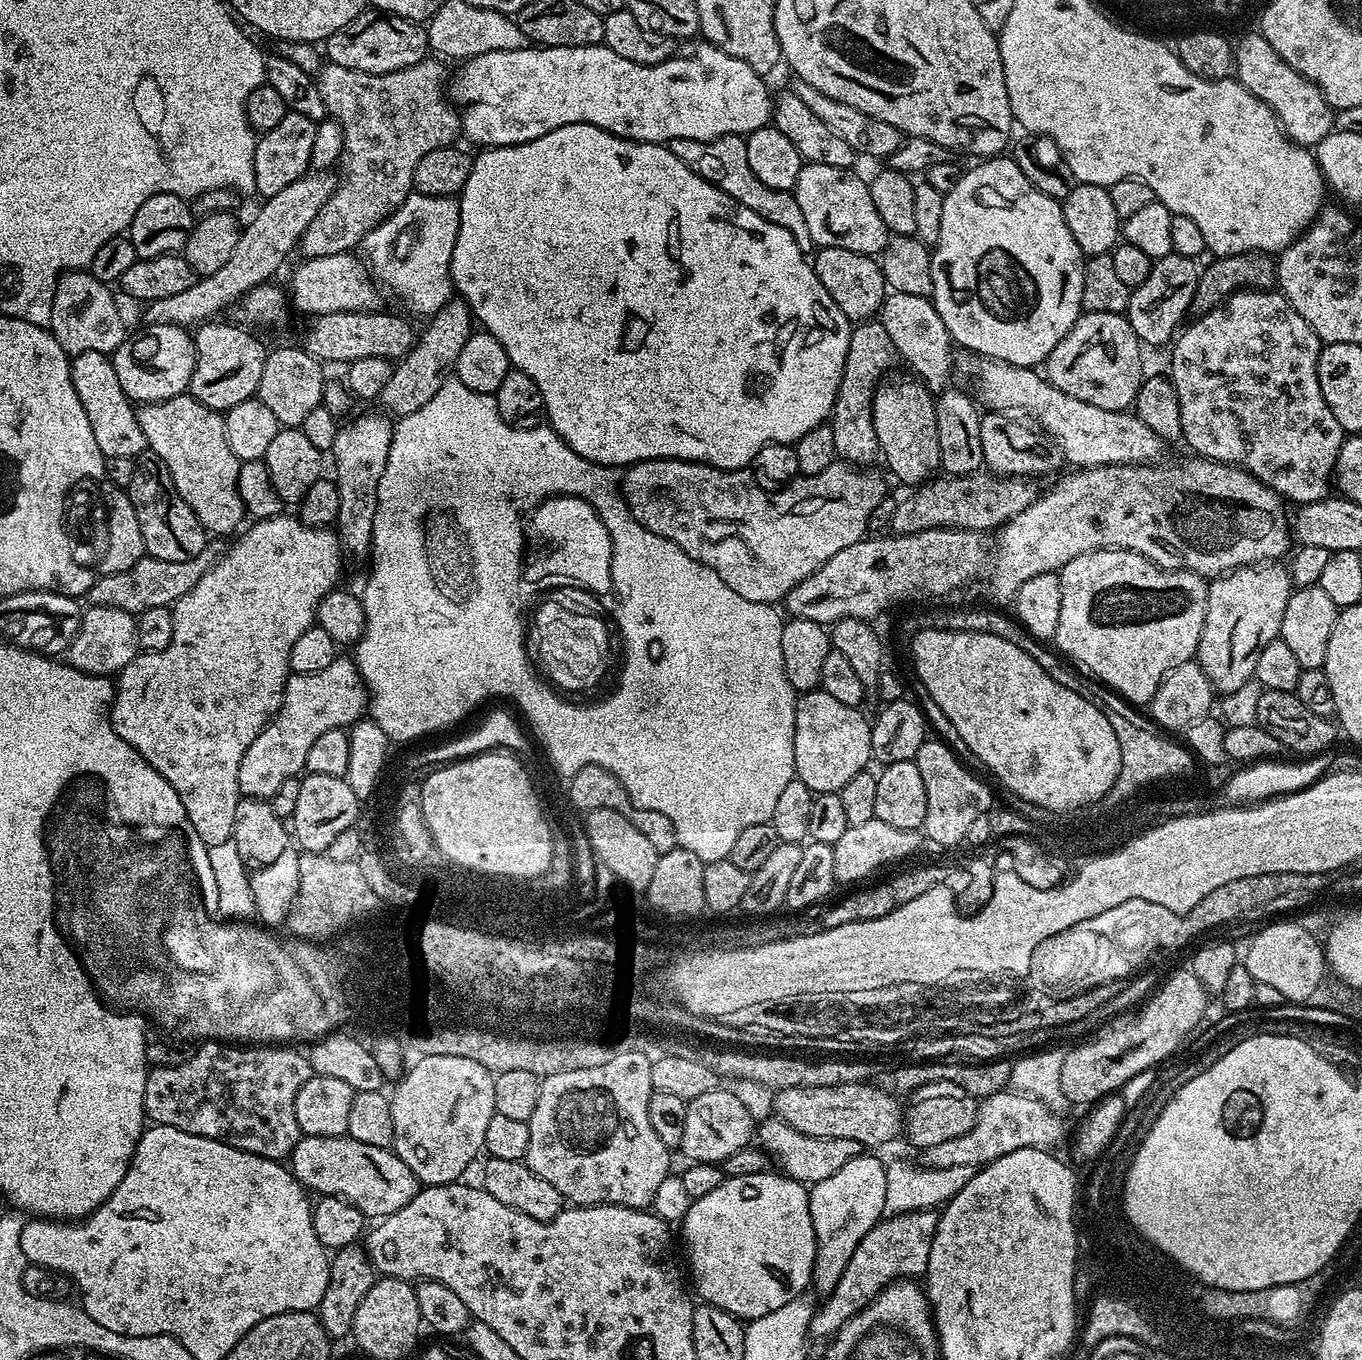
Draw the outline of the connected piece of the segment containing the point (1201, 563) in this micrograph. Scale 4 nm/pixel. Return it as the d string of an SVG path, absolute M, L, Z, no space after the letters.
M1191 458L1185 464L1172 464L1169 468L1156 468L1160 466L1153 466L1151 463L1147 464L1106 464L1102 468L1086 468L1083 470L1073 471L1073 476L1068 476L1065 480L1060 480L1048 493L1037 495L1036 501L1030 506L1026 506L1026 510L1022 510L1018 514L1014 514L1014 518L1010 518L1001 524L998 531L995 533L996 536L996 548L994 544L994 556L996 552L996 596L1000 600L1004 600L1011 597L1017 590L1018 586L1022 586L1022 582L1026 582L1026 578L1034 578L1034 574L1046 574L1047 572L1059 572L1063 568L1066 562L1070 562L1074 558L1078 558L1082 554L1087 552L1097 552L1099 548L1124 548L1127 552L1136 552L1139 556L1145 556L1146 559L1150 561L1151 564L1156 564L1159 568L1171 568L1173 570L1179 570L1181 572L1192 572L1196 576L1202 576L1205 578L1215 578L1218 576L1223 576L1225 572L1232 572L1236 568L1246 568L1249 566L1259 566L1265 562L1276 562L1281 559L1280 555L1284 551L1287 553L1289 551L1288 544L1290 545L1290 520L1286 515L1284 517L1284 507L1286 507L1285 501L1282 499L1280 493L1276 492L1272 488L1266 487L1260 479L1256 476L1250 475L1245 472L1243 468L1237 468L1231 464L1221 464L1218 460L1205 460L1203 458Z

